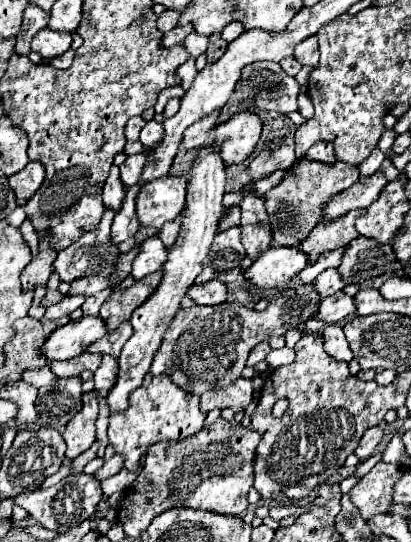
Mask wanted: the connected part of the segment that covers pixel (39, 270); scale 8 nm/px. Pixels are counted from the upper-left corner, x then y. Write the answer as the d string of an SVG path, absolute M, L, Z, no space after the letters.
M40 236L40 244L38 244L38 254L32 258L32 262L24 268L22 272L22 282L24 282L24 290L32 290L40 284L46 284L50 274L52 274L52 264L58 256L58 250L52 248L50 238L48 236Z

